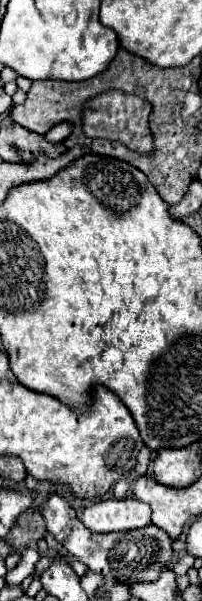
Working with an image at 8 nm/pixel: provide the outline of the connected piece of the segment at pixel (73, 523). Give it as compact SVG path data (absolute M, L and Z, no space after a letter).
M52 493L44 501L40 513L46 521L46 529L56 537L56 541L62 543L78 561L88 565L94 573L108 575L112 571L112 575L118 581L136 583L136 581L158 579L158 571L162 571L164 567L170 565L172 539L154 525L146 525L142 529L122 531L122 533L92 533L76 517L76 511L72 509L72 505L56 493Z

